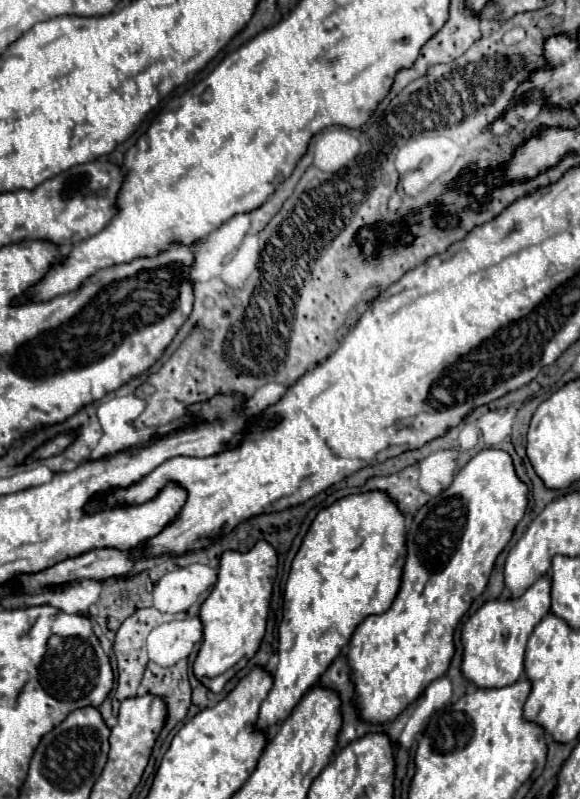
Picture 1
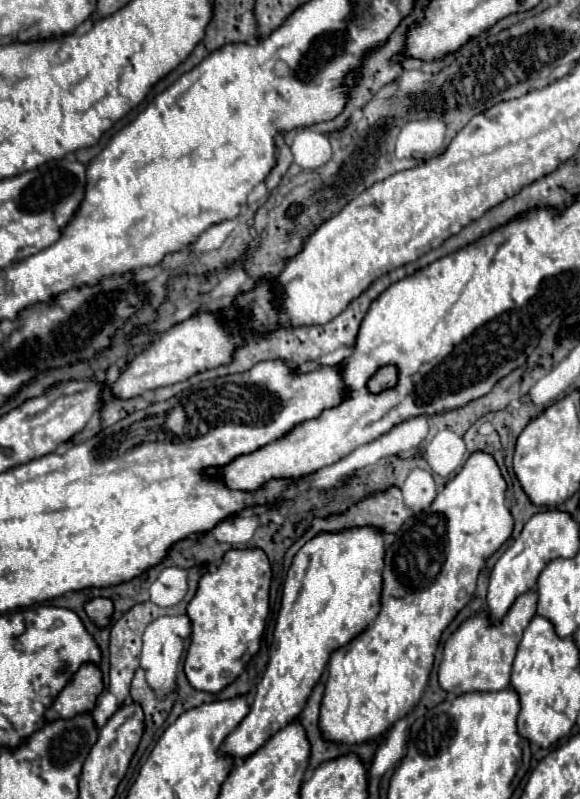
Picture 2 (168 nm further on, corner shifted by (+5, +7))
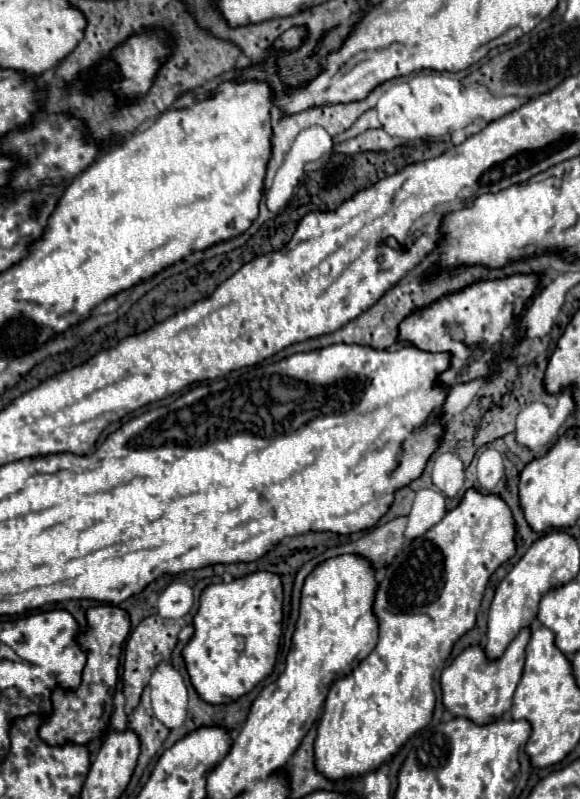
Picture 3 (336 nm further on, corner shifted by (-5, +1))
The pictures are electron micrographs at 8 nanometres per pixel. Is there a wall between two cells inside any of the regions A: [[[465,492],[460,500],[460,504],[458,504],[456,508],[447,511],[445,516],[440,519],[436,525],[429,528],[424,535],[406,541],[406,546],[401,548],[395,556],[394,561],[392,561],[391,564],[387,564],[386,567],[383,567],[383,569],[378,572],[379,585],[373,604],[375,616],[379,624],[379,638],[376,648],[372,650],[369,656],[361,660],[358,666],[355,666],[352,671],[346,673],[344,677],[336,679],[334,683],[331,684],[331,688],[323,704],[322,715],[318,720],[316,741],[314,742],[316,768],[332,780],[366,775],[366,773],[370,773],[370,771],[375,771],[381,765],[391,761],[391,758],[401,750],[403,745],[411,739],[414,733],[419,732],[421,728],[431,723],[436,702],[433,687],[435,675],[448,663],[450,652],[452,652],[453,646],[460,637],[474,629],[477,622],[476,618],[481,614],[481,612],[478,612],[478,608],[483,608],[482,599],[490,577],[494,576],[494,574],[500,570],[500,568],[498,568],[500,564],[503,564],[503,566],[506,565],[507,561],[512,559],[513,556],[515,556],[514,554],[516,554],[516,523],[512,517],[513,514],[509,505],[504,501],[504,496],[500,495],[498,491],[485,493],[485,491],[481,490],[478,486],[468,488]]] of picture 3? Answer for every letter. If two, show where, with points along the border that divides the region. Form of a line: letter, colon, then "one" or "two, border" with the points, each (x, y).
A: one

